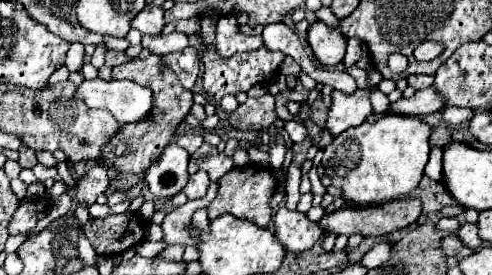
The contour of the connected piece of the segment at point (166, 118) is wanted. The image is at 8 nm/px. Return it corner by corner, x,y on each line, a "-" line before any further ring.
150,54
146,60
134,58
130,62
124,62
120,66
112,68
112,80
132,80
140,86
146,86
152,90
154,100
152,100
152,110
148,120
140,120
140,122
132,122
132,124
124,124
110,140
108,144
104,144
102,148
102,156
96,158
96,164
106,166
108,170
116,172
116,174
140,174
144,170
148,170
156,158
162,154
162,150
170,144
172,136
176,134
178,126
184,122
186,114
192,108
192,92
188,92
180,80
176,78
176,74
162,70
160,68
160,58

